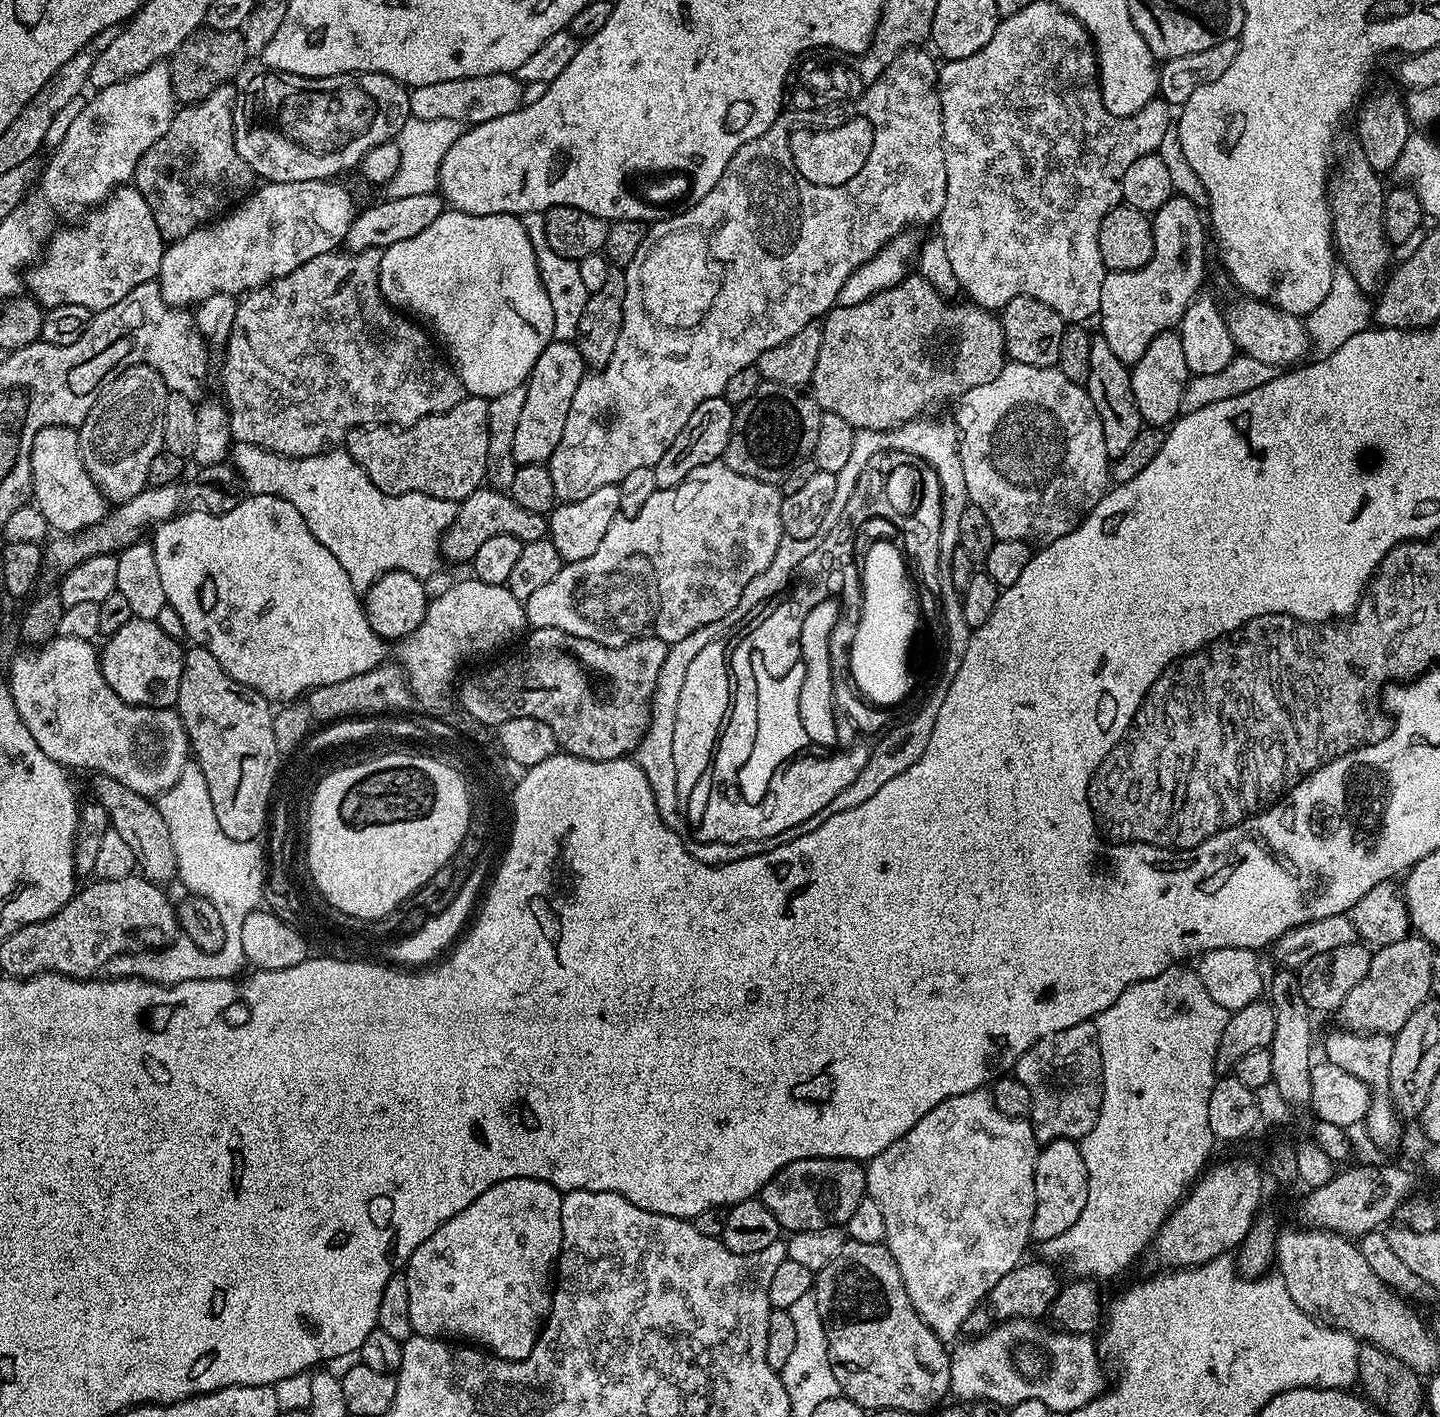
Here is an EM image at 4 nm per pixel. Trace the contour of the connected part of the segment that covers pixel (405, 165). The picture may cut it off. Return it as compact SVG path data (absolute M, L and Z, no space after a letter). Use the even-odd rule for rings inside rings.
M450 118L407 120L395 138L398 146L398 170L394 173L394 178L390 178L390 182L383 185L383 195L393 200L394 198L410 198L414 194L436 192L442 158L446 158L446 150L450 150L450 146L458 142L464 130L465 125L454 122Z

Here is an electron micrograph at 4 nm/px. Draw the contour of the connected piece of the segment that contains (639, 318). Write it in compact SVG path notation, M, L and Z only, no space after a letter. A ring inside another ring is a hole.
M917 46L907 48L902 54L898 54L898 58L894 58L894 62L890 62L890 66L886 66L886 70L873 84L868 85L864 91L864 100L860 100L860 111L865 111L872 124L876 124L876 148L872 148L872 157L868 159L868 164L864 164L864 172L860 172L860 176L856 176L856 180L848 180L848 184L844 184L844 188L816 188L816 184L809 183L809 177L801 175L798 168L792 168L792 156L788 156L788 125L790 122L776 120L770 126L770 130L766 130L766 134L762 134L758 138L754 138L748 143L748 148L744 148L744 152L740 152L740 156L736 156L736 160L731 160L732 168L726 166L726 170L722 172L724 180L720 180L720 188L716 188L716 192L712 192L712 196L708 196L708 200L704 200L704 204L700 204L700 208L696 208L696 212L683 212L682 210L669 215L667 220L655 221L648 228L646 238L642 238L642 246L638 246L638 254L634 254L634 262L630 262L623 269L624 281L626 282L626 298L624 299L624 309L622 310L622 330L618 334L618 346L614 346L614 354L610 358L610 362L604 365L599 370L589 371L582 378L582 382L578 382L578 390L574 390L574 402L570 402L570 414L566 414L566 430L562 430L562 442L558 442L558 450L554 450L551 460L547 466L550 470L550 478L554 478L554 494L557 501L560 502L578 502L578 498L586 498L586 494L594 494L594 490L598 490L601 486L610 486L611 484L620 485L622 478L626 478L626 474L630 474L630 470L638 470L638 466L646 466L647 468L655 468L658 458L662 458L662 454L666 454L666 450L674 442L674 438L678 438L678 434L686 426L686 422L690 422L690 414L694 414L694 410L698 410L698 406L702 406L702 402L706 402L706 398L714 398L715 396L723 396L726 390L726 381L738 370L750 368L755 365L758 357L766 350L770 350L770 346L778 346L782 342L786 342L786 338L794 338L794 334L798 334L798 330L802 330L802 326L806 326L811 320L820 320L825 314L832 311L834 305L840 299L840 291L846 282L846 278L850 278L850 274L854 274L854 270L858 270L869 260L874 258L885 246L889 240L895 240L897 236L905 231L907 224L928 224L937 219L942 210L942 206L946 202L946 158L944 157L944 143L942 120L940 119L940 93L936 90L936 78L938 75L937 61L932 61L933 53L931 51L923 52L923 47Z

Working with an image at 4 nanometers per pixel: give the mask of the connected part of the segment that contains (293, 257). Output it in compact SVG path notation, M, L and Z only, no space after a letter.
M331 179L261 183L227 214L202 228L196 228L186 234L186 238L171 241L165 247L160 263L158 283L162 298L166 298L166 302L172 307L184 310L201 304L203 300L210 298L210 294L247 294L254 288L261 288L263 284L290 274L298 266L310 262L310 258L318 258L318 254L337 251L350 230L358 204L352 201L351 194L342 185L336 183L340 182Z

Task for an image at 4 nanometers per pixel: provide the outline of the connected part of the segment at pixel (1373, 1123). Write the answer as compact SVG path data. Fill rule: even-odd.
M1337 1030L1332 1032L1324 1040L1324 1052L1327 1063L1334 1066L1342 1066L1346 1074L1352 1074L1368 1086L1371 1093L1368 1114L1362 1123L1377 1149L1392 1148L1400 1140L1400 1124L1402 1117L1396 1113L1390 1098L1390 1058L1392 1057L1393 1037L1386 1033L1374 1033L1372 1035L1357 1034L1351 1031Z

